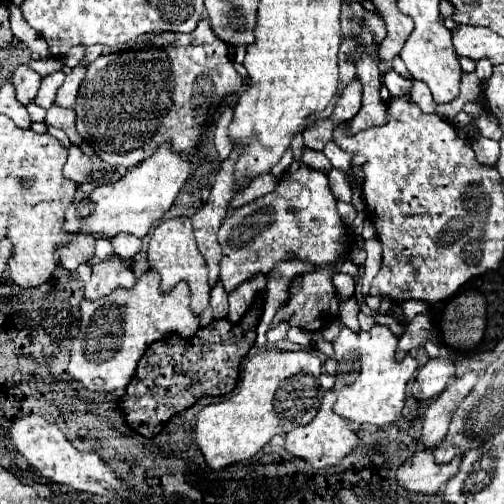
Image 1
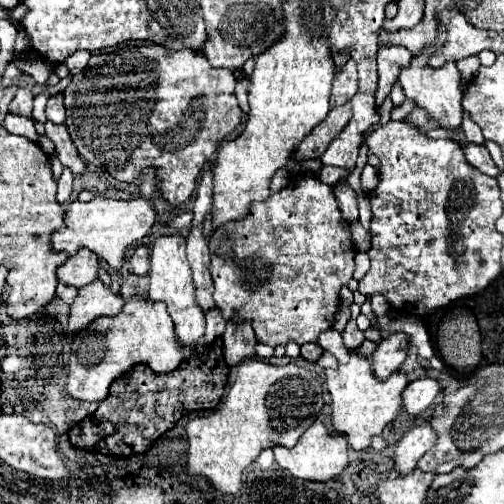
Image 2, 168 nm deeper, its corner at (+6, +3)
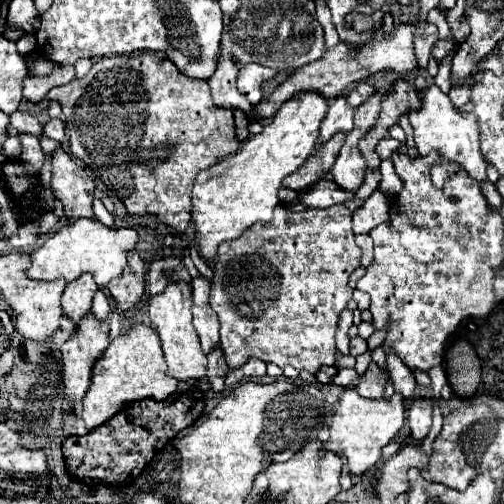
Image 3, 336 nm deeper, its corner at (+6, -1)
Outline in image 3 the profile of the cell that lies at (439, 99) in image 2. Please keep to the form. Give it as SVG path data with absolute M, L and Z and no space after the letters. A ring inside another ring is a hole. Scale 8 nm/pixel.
M430 85L424 91L422 109L410 111L408 117L410 117L410 123L414 127L416 149L420 151L420 155L426 155L430 151L436 151L440 155L440 161L436 161L430 169L434 187L442 187L460 169L464 169L468 173L468 177L472 177L478 183L486 181L486 163L484 163L484 157L480 153L478 121L474 115L460 115L456 111L456 107L452 105L450 97L446 93L442 93L436 85Z

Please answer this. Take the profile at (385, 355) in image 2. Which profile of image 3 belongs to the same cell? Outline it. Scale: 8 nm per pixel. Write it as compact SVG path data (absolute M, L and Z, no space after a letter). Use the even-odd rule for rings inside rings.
M370 363L368 371L360 377L356 389L366 399L382 399L382 393L384 393L384 387L386 387L386 379L388 379L388 373L382 371L376 363Z

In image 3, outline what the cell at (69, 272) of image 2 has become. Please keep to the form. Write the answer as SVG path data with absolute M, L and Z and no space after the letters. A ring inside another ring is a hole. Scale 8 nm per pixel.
M88 273L82 275L80 279L72 281L66 287L66 291L62 295L62 307L74 325L78 325L80 319L90 311L92 297L96 291L98 291L98 285L94 283L94 279Z

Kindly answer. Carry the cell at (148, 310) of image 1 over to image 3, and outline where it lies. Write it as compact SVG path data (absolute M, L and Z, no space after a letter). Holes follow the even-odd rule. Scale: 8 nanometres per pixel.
M136 323L122 337L114 339L108 345L108 349L94 367L90 389L82 401L82 419L86 423L86 429L88 431L96 429L98 425L112 419L122 407L134 401L142 399L164 401L176 393L176 387L178 381L166 375L166 363L158 341L158 333L152 327Z

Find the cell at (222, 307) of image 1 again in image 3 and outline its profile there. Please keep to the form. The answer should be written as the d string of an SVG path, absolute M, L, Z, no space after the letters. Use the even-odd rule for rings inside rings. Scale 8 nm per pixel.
M220 347L216 351L212 351L212 355L208 355L208 381L212 383L214 393L222 393L224 391L224 377L228 373L228 365L222 357Z

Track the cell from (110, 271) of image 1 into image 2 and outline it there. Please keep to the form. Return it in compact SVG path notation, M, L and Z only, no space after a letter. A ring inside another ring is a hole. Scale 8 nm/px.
M96 279L94 283L82 287L70 307L68 317L68 333L78 333L88 323L98 319L100 315L116 315L124 305L120 293L114 293L110 285Z

